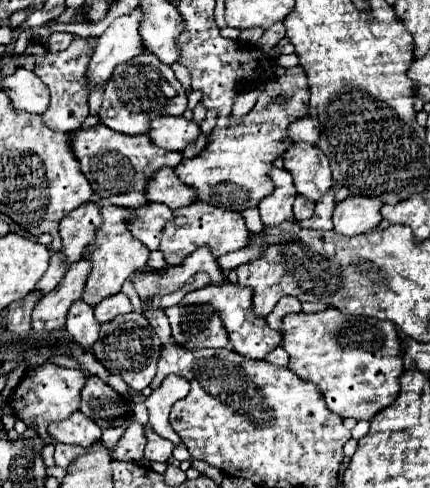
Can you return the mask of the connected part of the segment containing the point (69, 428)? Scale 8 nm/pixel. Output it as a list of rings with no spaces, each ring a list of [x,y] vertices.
[[[74,412],[70,418],[66,418],[62,422],[52,422],[52,426],[48,426],[48,432],[56,442],[78,444],[84,448],[98,442],[100,434],[102,434],[102,430],[96,426],[96,422],[92,422],[90,418],[84,418],[84,414],[80,414],[80,412]]]

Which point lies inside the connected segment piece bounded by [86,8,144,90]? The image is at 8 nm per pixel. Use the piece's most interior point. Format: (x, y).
(121, 41)

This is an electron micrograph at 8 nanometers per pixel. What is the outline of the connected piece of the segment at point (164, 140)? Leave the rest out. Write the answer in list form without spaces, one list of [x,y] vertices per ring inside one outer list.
[[[156,116],[150,122],[148,136],[164,150],[184,150],[200,136],[200,128],[184,116]]]

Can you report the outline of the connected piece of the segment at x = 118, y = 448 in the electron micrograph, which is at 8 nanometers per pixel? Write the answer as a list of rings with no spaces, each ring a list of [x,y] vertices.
[[[130,422],[130,426],[126,428],[124,436],[118,440],[118,444],[112,450],[114,460],[120,462],[140,462],[144,448],[146,448],[146,436],[144,436],[144,426],[140,426],[138,422]]]

